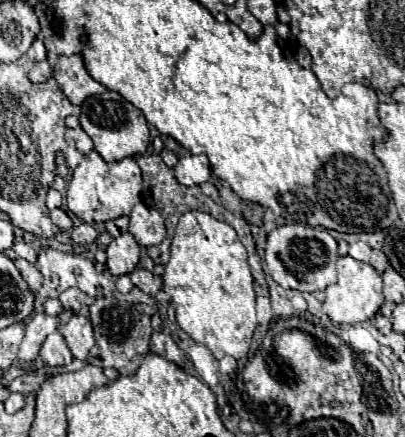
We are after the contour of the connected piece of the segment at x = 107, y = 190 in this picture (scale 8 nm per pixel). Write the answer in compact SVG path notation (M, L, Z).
M96 150L84 154L82 162L76 166L72 180L68 184L68 210L88 224L108 222L112 218L130 214L132 206L140 202L142 192L142 172L134 158L124 158L120 162L106 162Z

